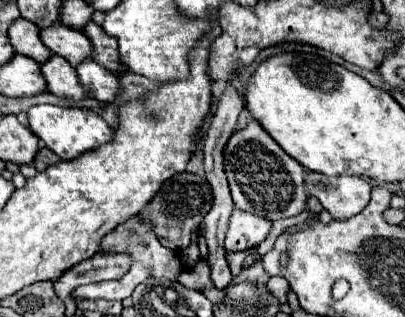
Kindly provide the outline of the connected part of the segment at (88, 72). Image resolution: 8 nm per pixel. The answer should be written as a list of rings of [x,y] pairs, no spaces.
[[[92,58],[80,62],[76,66],[80,84],[88,90],[88,94],[100,102],[114,102],[114,96],[118,94],[118,78],[110,70],[102,68]]]

